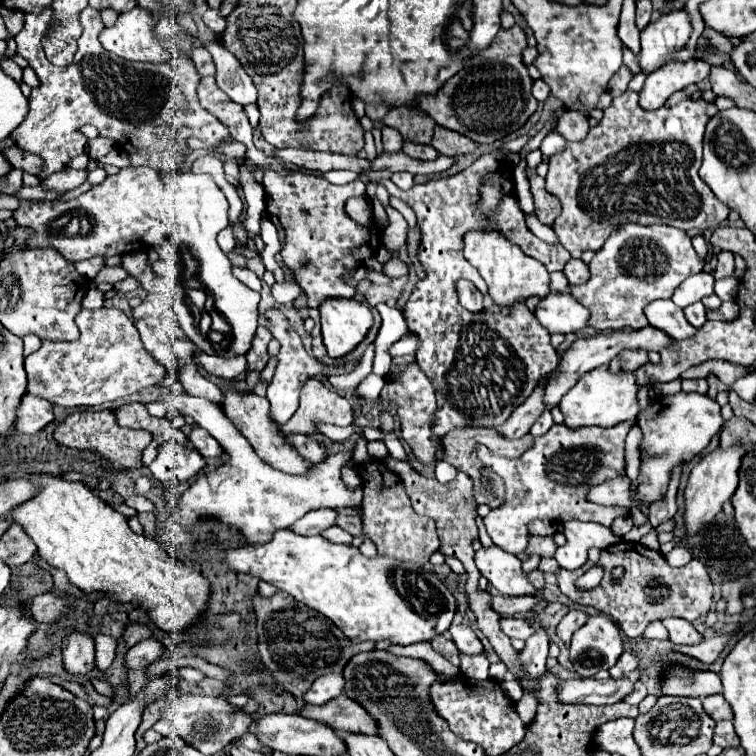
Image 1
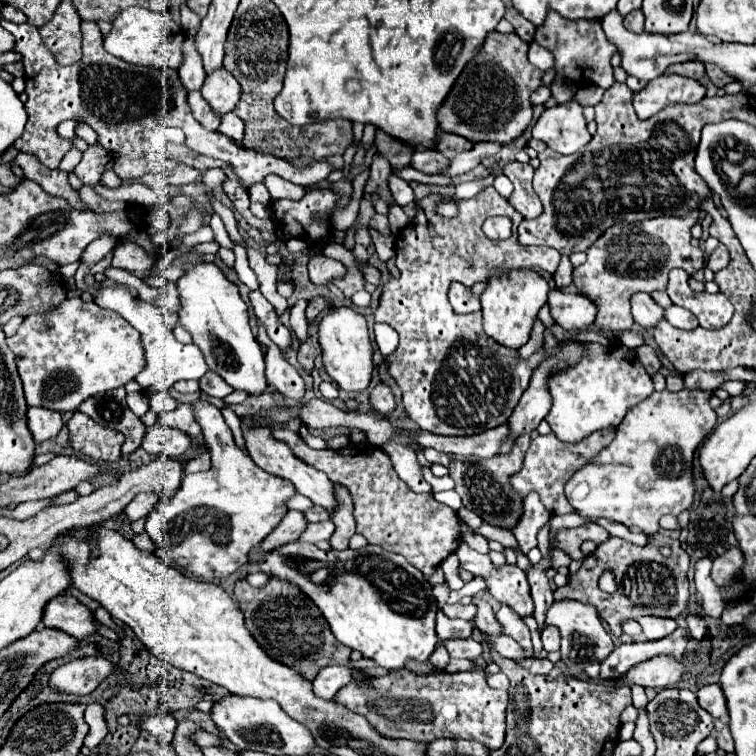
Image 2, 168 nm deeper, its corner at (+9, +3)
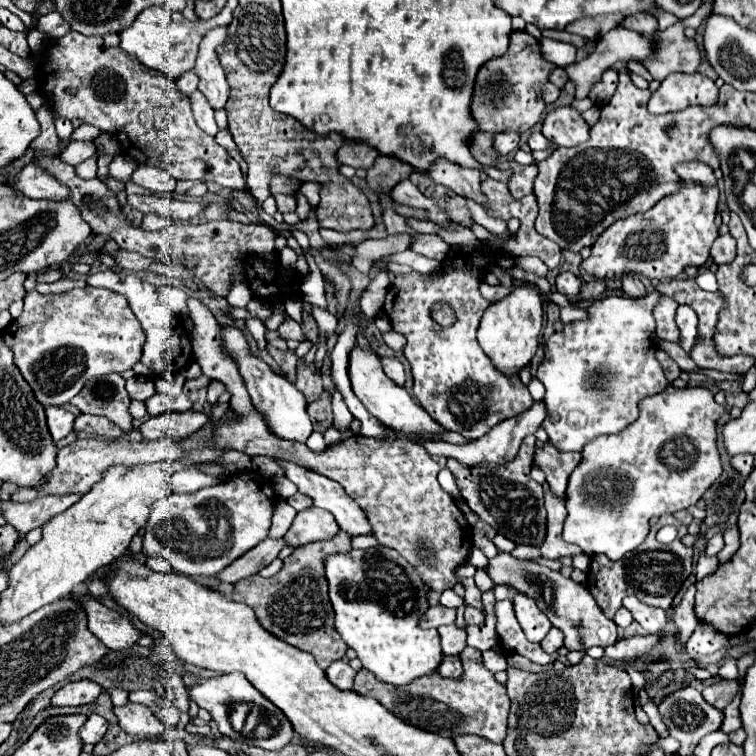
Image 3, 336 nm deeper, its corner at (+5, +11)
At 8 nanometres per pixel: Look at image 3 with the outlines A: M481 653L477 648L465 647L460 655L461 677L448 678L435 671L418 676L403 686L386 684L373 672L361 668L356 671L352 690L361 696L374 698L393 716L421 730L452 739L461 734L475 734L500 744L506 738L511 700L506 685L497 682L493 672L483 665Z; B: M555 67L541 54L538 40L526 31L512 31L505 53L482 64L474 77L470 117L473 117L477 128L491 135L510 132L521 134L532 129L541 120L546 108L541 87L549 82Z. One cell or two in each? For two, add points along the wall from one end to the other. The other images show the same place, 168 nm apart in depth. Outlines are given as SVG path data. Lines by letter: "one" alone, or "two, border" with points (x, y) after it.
A: one
B: one

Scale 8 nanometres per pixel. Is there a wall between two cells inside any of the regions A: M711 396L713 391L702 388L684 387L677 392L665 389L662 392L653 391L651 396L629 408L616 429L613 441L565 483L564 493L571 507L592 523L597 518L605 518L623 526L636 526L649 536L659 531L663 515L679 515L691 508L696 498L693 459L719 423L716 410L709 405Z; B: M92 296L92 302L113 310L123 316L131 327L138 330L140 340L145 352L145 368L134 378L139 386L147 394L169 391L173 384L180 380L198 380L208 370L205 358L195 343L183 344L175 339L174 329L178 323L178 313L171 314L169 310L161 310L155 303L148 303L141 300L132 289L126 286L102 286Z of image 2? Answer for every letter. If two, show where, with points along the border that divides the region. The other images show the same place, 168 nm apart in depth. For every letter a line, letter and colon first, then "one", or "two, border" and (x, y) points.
A: one
B: one

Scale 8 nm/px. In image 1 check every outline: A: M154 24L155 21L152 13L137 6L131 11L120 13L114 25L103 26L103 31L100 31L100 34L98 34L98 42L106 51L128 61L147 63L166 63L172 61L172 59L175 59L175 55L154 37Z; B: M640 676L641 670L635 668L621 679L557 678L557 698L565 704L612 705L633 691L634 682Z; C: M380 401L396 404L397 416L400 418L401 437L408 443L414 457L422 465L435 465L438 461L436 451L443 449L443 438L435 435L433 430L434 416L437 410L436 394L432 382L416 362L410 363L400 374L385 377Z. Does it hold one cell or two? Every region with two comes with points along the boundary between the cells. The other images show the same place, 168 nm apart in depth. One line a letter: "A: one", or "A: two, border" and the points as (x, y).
A: one
B: one
C: one

